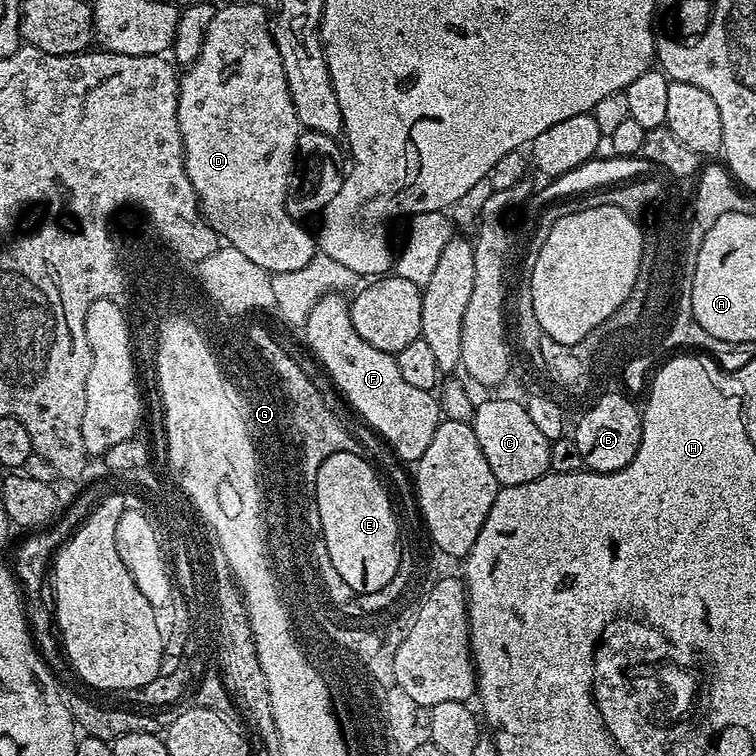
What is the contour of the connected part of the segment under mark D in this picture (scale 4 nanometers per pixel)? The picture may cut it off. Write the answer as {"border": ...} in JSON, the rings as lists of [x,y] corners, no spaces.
{"border":[[[228,4],[225,8],[222,6],[216,8],[216,17],[214,22],[210,22],[210,30],[206,30],[206,42],[202,42],[202,54],[198,54],[198,58],[192,64],[187,65],[183,69],[182,75],[179,77],[180,89],[178,90],[178,130],[182,134],[182,146],[184,147],[184,165],[186,166],[186,174],[190,178],[190,182],[196,191],[196,199],[200,201],[200,210],[204,214],[208,225],[216,231],[217,237],[221,241],[227,242],[231,247],[242,250],[242,254],[246,254],[246,258],[250,258],[250,262],[255,262],[258,266],[262,266],[262,270],[266,270],[269,274],[277,272],[289,272],[290,270],[298,270],[302,266],[306,266],[306,262],[310,262],[310,258],[314,258],[318,251],[318,240],[315,235],[312,236],[303,227],[305,226],[301,221],[294,219],[288,213],[288,205],[286,197],[288,195],[288,183],[292,181],[292,169],[296,166],[296,143],[302,131],[300,123],[298,122],[298,114],[294,114],[294,102],[290,102],[290,86],[286,86],[286,70],[282,70],[282,58],[278,54],[278,46],[272,37],[272,30],[270,27],[270,16],[264,13],[264,8],[260,4]]]}

